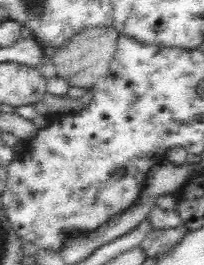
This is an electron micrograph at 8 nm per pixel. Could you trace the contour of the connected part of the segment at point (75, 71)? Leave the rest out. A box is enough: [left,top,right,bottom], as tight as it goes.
[52,27,120,89]

